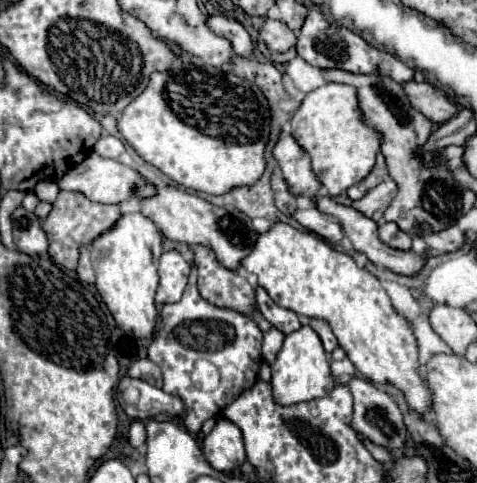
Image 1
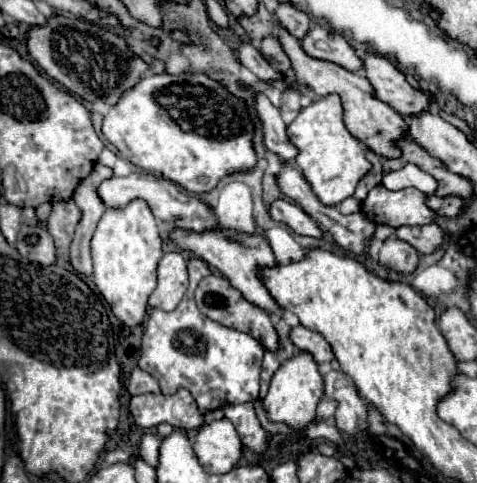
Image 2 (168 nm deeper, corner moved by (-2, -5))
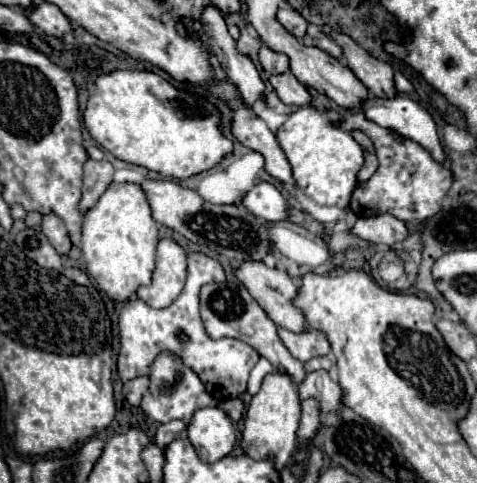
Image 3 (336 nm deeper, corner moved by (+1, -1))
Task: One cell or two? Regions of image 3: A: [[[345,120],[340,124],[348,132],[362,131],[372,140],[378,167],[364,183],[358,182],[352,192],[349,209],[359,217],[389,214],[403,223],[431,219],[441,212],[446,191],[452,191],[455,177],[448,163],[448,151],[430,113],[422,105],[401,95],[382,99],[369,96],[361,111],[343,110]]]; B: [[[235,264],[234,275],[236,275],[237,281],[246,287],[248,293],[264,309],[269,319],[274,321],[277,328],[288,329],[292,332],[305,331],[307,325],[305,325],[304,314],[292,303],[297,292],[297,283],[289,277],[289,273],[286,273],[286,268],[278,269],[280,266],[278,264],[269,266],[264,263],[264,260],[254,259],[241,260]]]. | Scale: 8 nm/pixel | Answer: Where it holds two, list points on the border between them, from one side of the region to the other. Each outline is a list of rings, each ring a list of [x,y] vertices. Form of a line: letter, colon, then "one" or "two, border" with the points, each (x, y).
A: two, border (360, 112), (381, 126), (391, 128), (406, 138), (417, 142), (438, 162), (447, 163)
B: one

